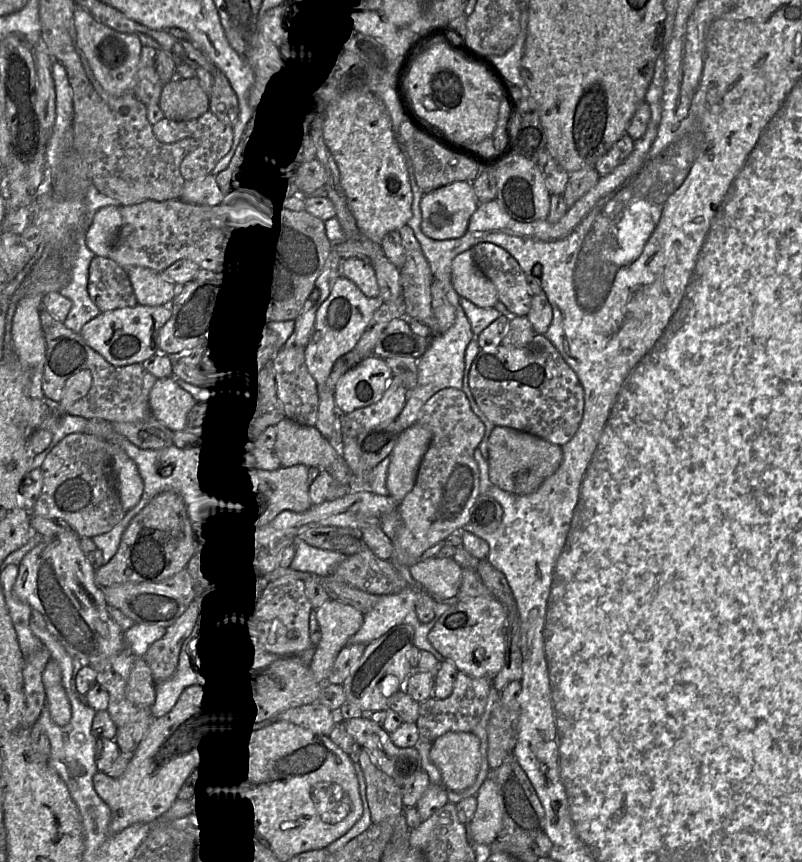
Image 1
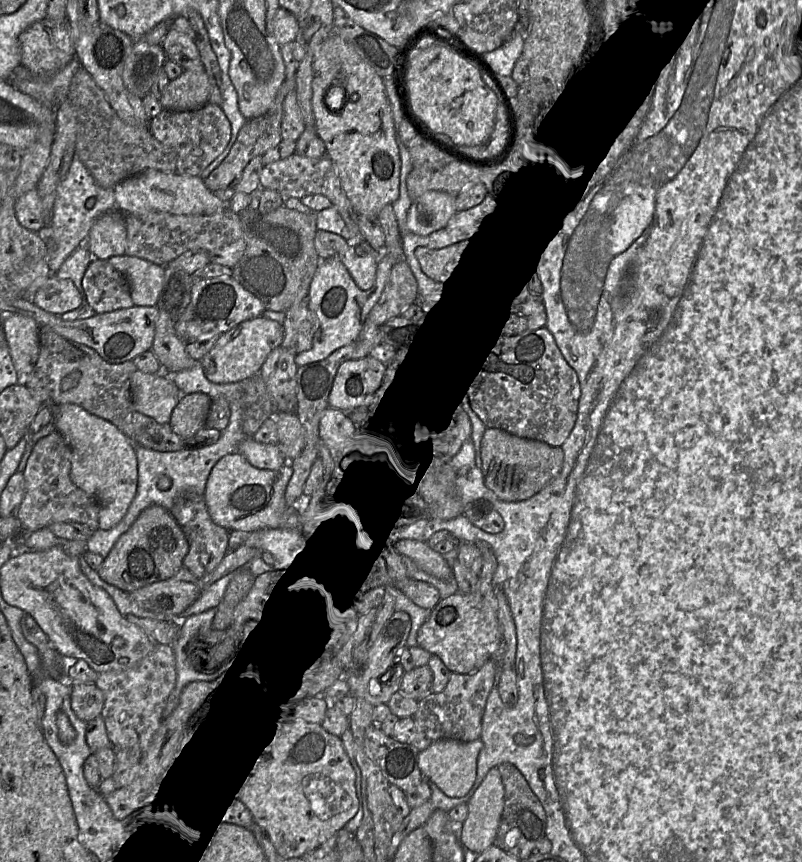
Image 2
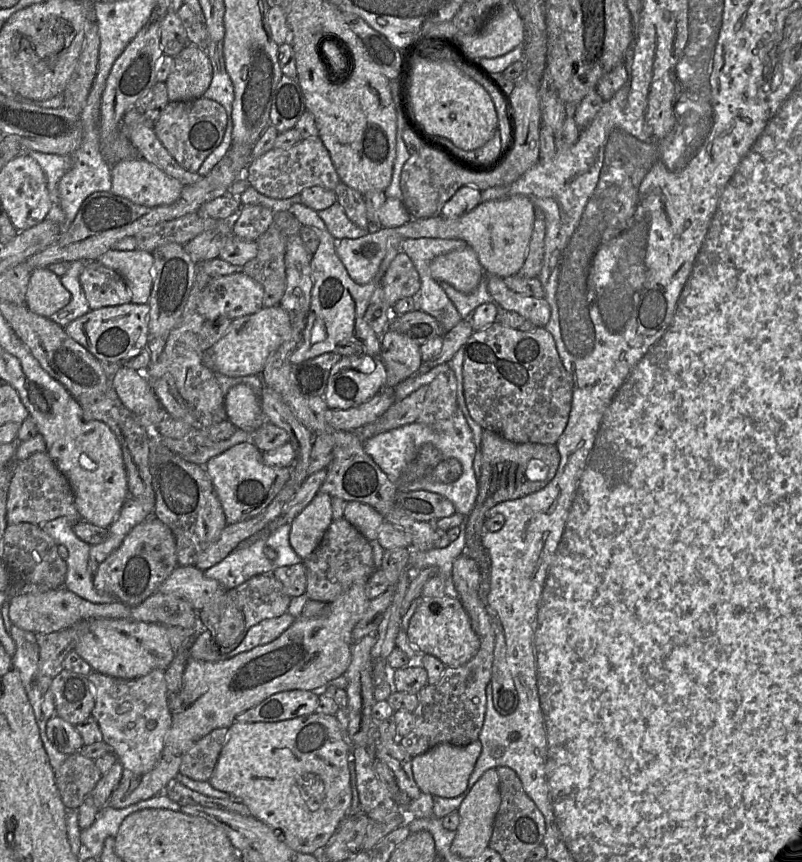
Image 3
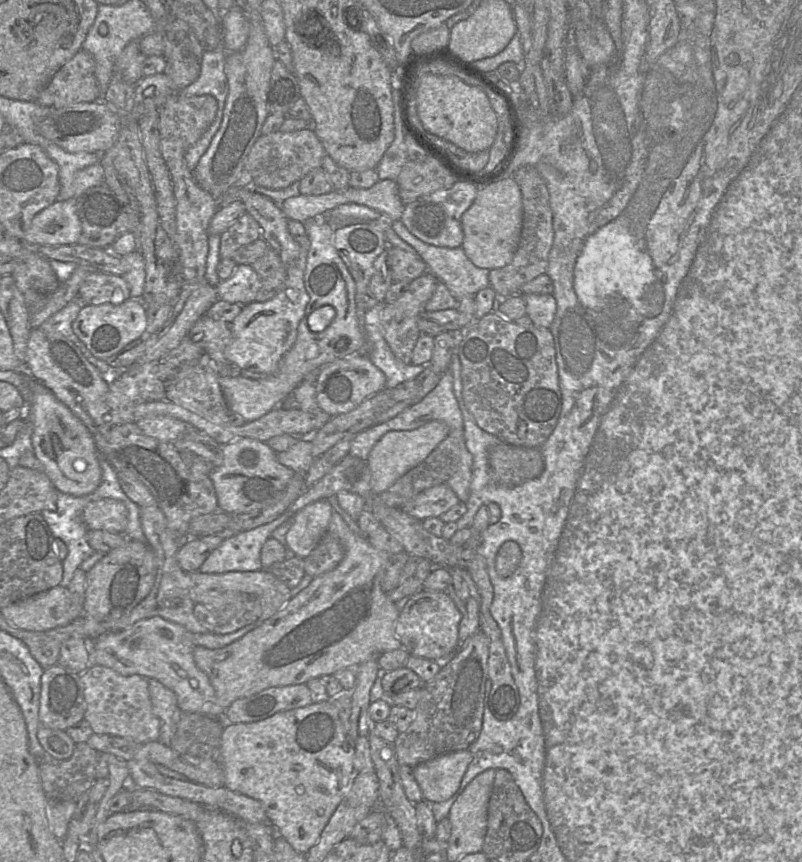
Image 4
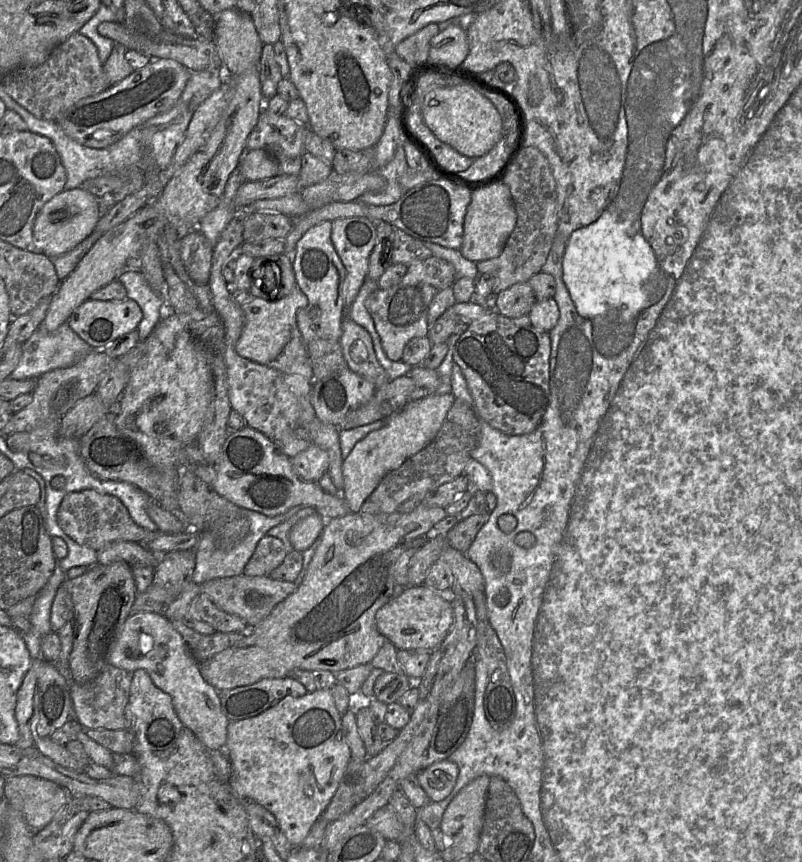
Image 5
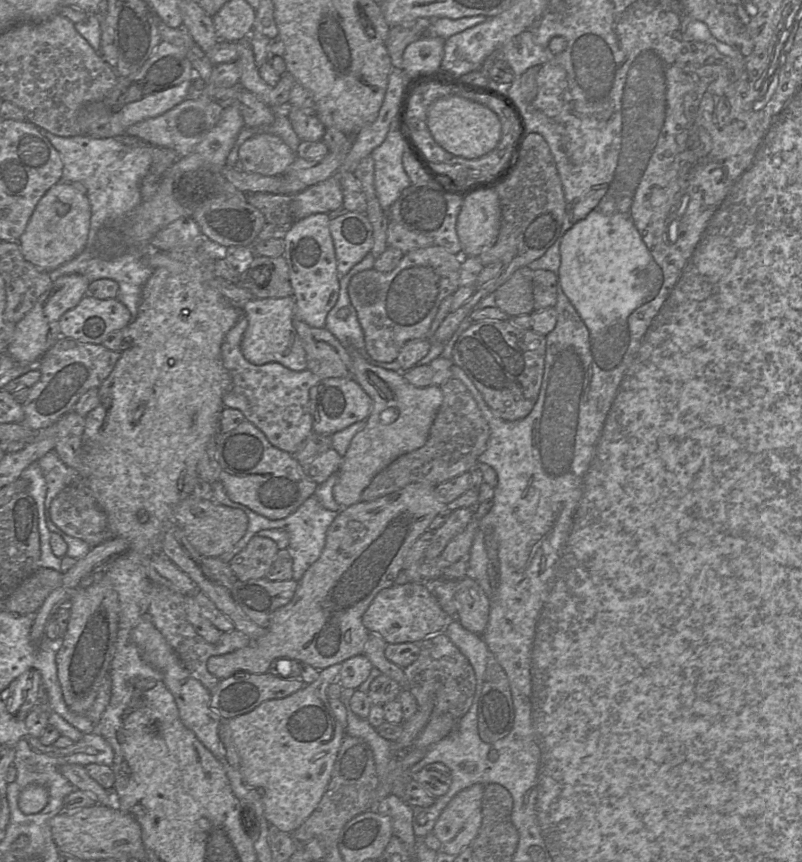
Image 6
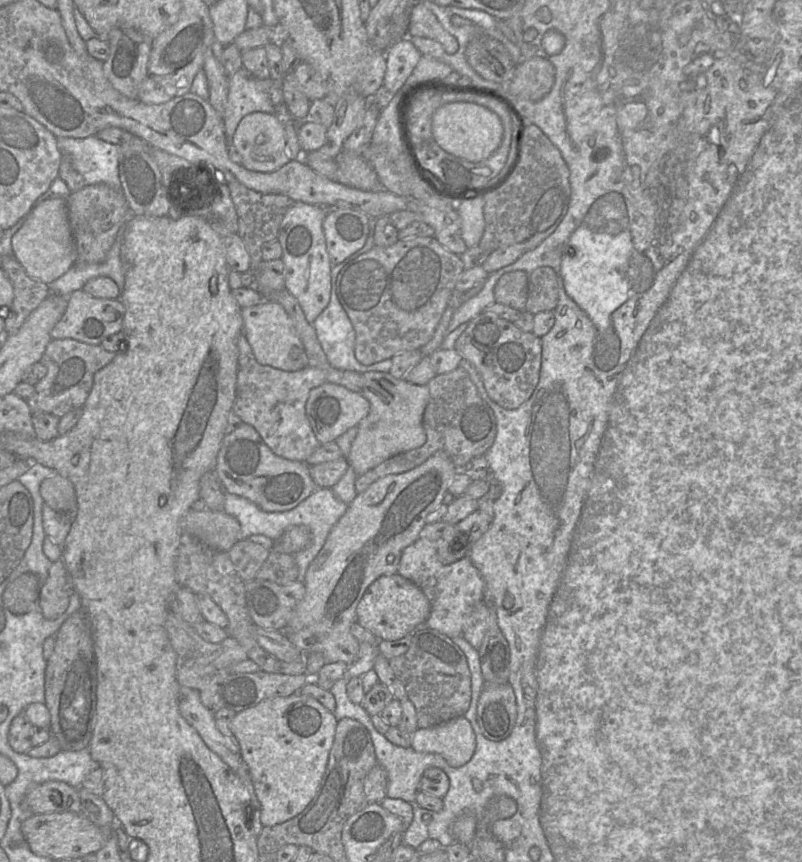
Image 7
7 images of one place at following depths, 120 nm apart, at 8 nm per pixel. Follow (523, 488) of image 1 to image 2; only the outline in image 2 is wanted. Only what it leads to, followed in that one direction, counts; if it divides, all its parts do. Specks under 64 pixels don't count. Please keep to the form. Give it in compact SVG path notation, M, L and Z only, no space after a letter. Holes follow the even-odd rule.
M486 428L480 444L480 456L484 483L501 501L530 497L556 478L564 460L560 446L521 438L498 428Z

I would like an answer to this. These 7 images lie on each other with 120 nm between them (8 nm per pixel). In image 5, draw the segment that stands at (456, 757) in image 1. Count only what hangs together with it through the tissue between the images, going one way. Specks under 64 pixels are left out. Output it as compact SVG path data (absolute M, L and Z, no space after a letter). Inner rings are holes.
M442 760L417 773L417 779L430 802L444 800L452 792L459 775L459 767L451 760Z

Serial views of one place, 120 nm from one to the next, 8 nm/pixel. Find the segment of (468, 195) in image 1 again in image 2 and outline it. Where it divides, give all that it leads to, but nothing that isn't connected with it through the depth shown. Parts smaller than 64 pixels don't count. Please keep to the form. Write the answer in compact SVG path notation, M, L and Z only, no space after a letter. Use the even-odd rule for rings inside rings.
M427 191L412 202L406 227L416 235L427 236L446 227L456 212L455 196L444 191Z

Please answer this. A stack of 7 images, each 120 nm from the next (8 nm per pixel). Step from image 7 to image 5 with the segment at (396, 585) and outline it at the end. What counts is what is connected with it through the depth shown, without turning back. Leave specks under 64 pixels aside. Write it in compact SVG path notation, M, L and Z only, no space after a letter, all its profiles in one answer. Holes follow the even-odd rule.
M425 584L405 587L398 596L382 606L375 615L378 631L397 649L412 651L434 651L447 636L453 621L454 611L449 593L438 593Z

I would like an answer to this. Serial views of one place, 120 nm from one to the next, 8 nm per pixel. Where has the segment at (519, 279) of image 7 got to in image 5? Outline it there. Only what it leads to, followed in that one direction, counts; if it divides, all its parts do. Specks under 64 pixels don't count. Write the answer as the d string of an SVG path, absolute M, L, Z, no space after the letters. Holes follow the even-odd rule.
M520 282L501 291L496 298L496 311L514 319L528 315L536 302L535 294L528 282Z

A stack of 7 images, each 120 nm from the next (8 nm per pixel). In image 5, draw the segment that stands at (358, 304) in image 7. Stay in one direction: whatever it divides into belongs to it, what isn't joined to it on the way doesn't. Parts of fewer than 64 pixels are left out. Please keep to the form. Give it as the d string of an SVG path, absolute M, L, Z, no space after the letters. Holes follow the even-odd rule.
M431 256L425 260L413 262L407 267L402 280L389 289L377 289L365 301L375 328L381 338L382 347L392 361L402 361L405 346L414 338L428 336L428 311L437 293L452 287L456 281L456 272L449 262Z

